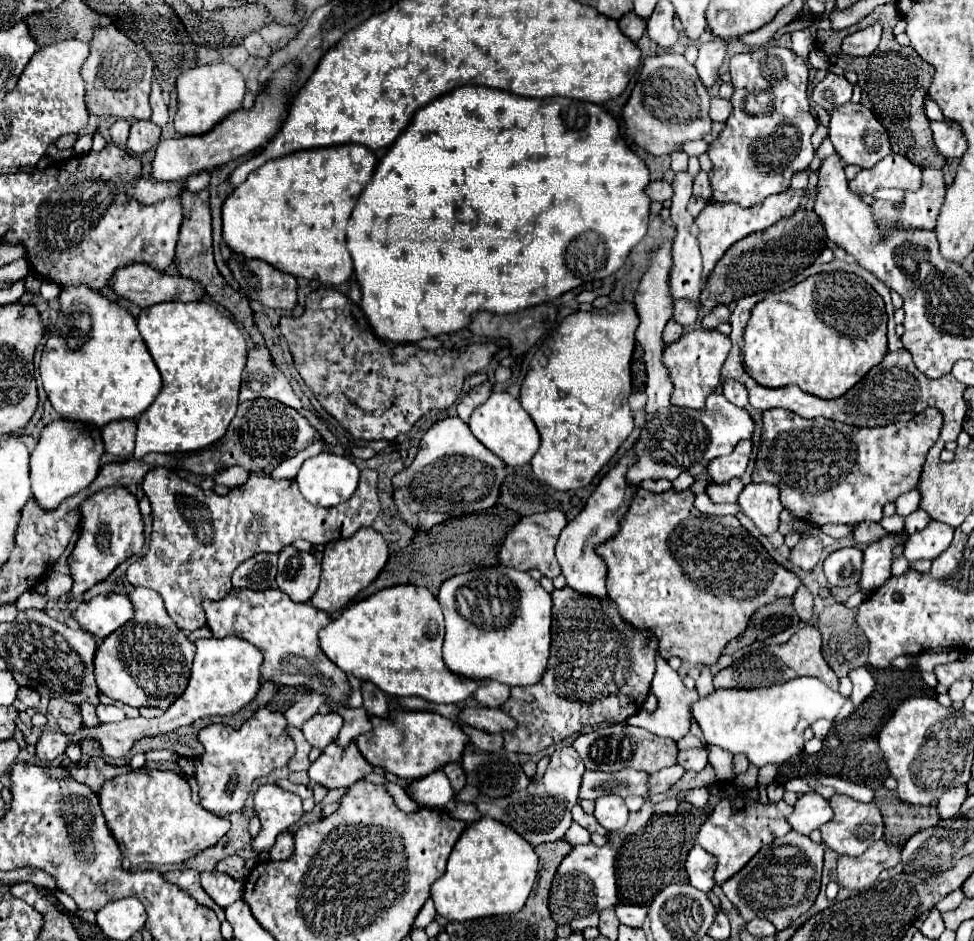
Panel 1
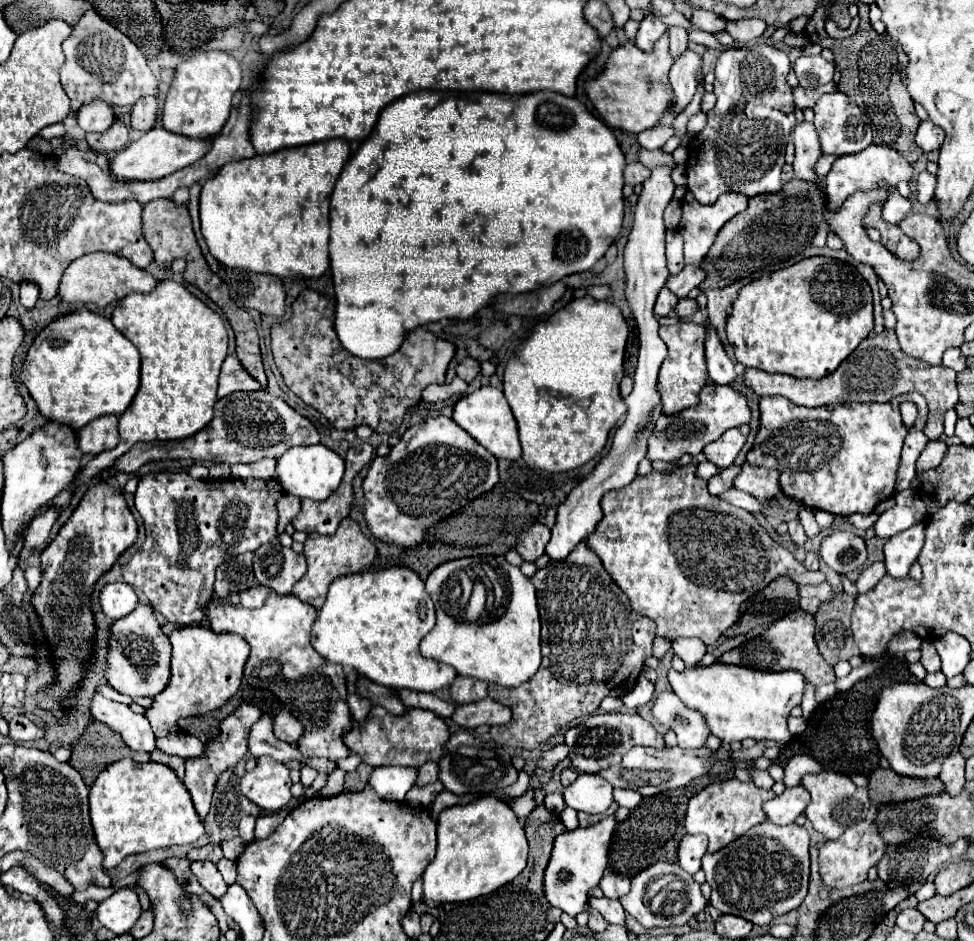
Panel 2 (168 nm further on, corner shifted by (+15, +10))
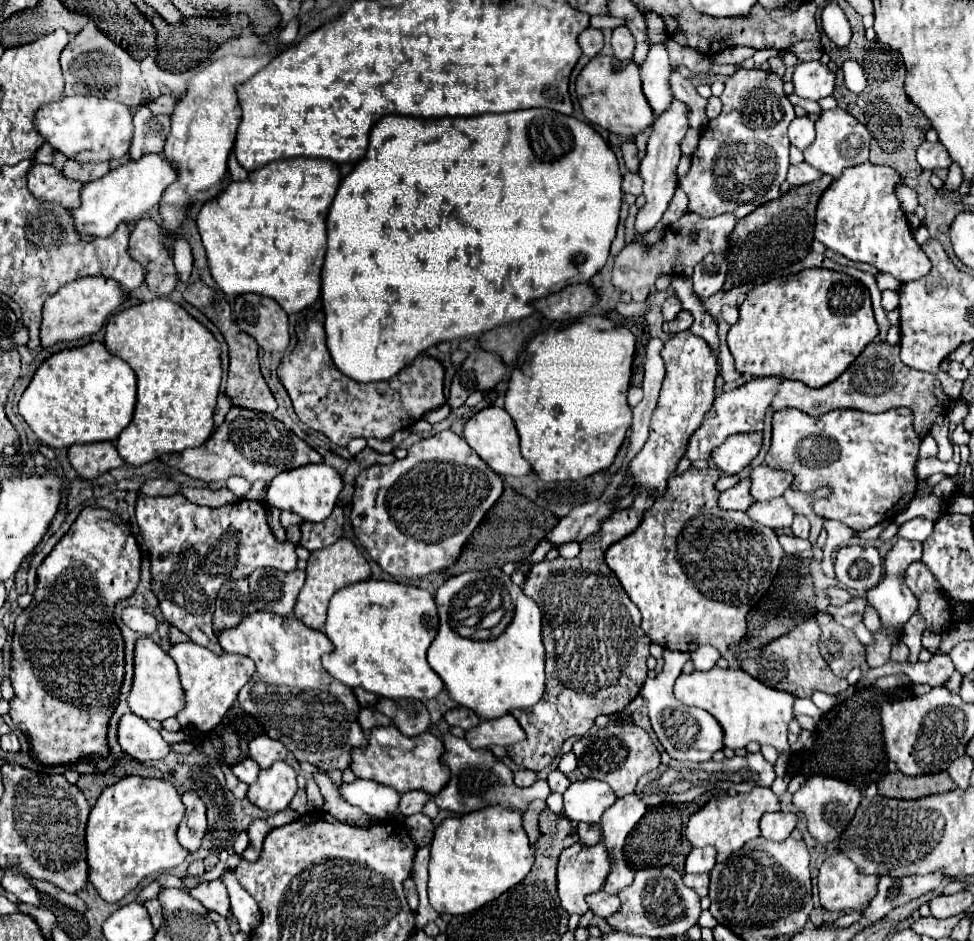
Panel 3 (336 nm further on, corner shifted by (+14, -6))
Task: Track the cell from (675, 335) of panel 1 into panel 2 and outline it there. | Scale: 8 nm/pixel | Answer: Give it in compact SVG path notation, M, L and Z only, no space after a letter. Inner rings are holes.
M662 288L658 294L658 300L656 300L656 306L654 306L654 314L660 318L668 316L676 304L678 304L678 296L674 292L670 292L668 288Z

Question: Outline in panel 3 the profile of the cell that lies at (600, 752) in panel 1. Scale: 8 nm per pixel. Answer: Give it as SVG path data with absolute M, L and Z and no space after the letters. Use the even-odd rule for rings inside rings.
M611 724L607 728L585 734L573 744L573 752L577 756L577 770L583 774L583 778L607 782L619 798L631 794L639 776L657 768L659 764L659 750L655 748L649 734L643 728L629 724Z

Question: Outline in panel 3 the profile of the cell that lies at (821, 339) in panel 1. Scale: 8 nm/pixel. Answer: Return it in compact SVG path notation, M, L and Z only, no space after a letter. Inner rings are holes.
M809 268L753 288L739 306L739 320L727 334L735 368L749 378L779 376L821 388L837 380L879 334L869 290L855 278Z

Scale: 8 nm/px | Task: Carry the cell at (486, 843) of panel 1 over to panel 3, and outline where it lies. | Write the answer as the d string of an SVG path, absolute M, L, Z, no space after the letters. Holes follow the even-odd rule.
M489 806L477 812L471 812L463 818L443 820L433 834L431 842L431 862L429 862L429 902L439 914L467 914L487 902L499 898L503 892L519 884L533 866L533 850L527 840L527 834L521 826L521 814L505 810L501 806Z

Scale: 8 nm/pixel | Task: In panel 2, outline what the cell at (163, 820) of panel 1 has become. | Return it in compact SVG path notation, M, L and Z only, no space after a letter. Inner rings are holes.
M132 758L118 760L100 772L90 788L90 818L94 838L104 852L102 866L116 868L126 856L176 844L192 844L204 834L190 792L172 768L158 762L134 762Z

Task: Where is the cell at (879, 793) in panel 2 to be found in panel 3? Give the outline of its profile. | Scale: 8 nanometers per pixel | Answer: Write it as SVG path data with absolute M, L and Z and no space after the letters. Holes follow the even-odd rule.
M901 772L887 774L879 784L879 794L885 798L897 800L917 800L931 794L945 794L955 790L955 784L949 780L947 772L937 776L901 776Z

